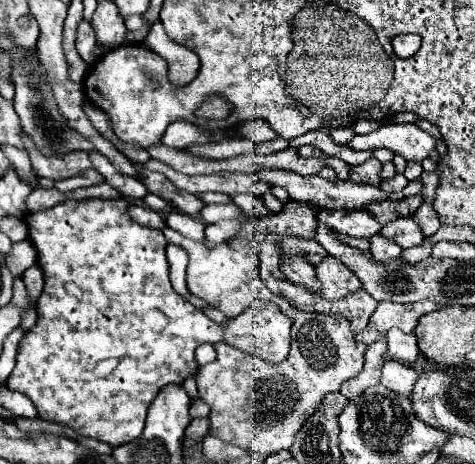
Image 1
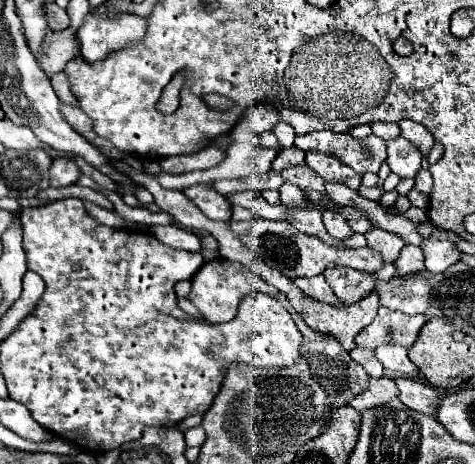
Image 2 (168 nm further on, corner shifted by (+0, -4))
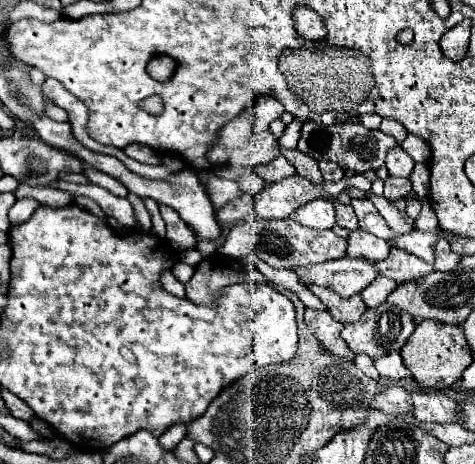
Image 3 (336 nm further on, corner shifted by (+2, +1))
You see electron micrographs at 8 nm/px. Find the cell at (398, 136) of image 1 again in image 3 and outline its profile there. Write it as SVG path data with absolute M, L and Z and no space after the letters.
M394 146L392 152L386 154L386 168L390 172L390 176L410 176L412 168L414 168L414 160L410 158L408 152L404 152L404 148Z

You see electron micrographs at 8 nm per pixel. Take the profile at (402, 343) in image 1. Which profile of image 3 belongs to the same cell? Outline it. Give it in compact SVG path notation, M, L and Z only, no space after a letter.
M390 352L384 358L376 358L376 368L384 380L406 380L410 378L410 370L404 366L400 352Z

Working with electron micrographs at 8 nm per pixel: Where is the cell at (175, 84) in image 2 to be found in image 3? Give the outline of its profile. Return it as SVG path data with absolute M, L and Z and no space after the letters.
M158 94L142 100L140 106L142 106L146 112L150 112L150 114L162 114L162 112L164 112L164 102L162 102L162 96L158 96Z

